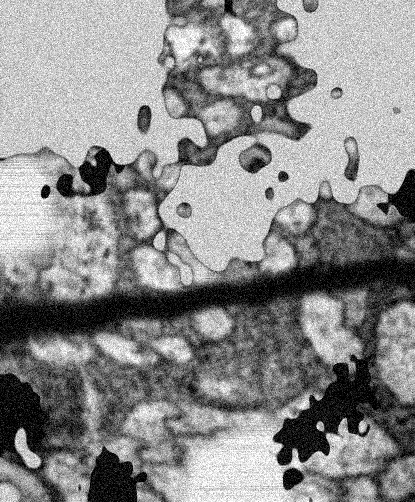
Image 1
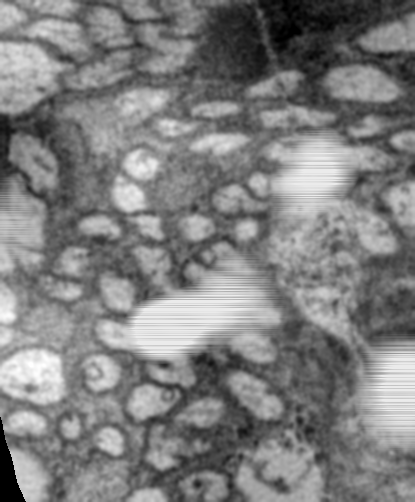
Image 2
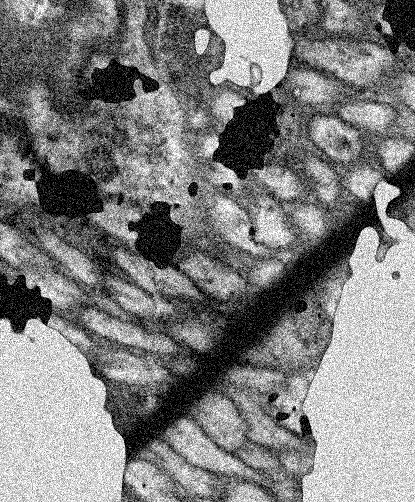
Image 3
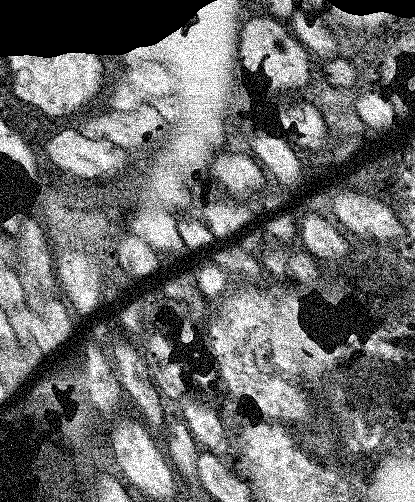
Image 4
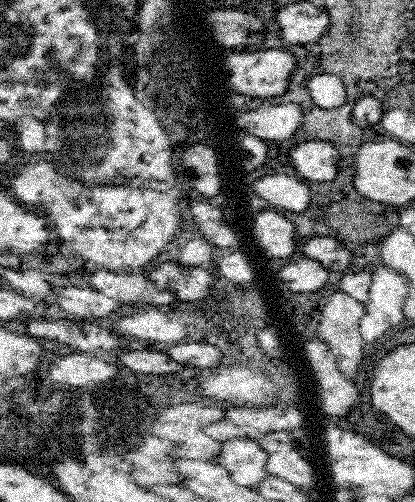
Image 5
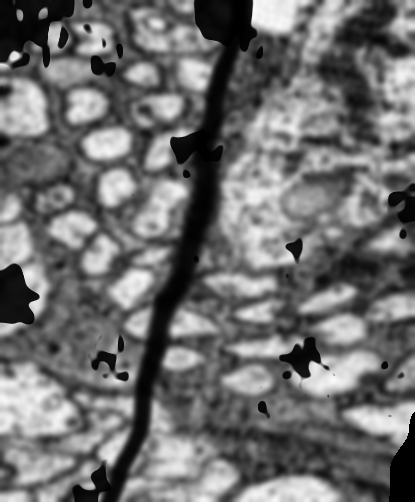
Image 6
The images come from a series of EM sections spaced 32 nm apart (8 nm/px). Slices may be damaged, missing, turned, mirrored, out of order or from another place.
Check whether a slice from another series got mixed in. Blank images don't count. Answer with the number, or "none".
none

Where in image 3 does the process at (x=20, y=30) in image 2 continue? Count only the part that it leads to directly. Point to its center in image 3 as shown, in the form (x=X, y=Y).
(x=261, y=430)

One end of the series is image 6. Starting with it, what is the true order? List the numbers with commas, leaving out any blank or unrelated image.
6, 1, 3, 5, 4, 2

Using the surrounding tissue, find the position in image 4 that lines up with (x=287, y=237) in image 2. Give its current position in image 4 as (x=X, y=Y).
(x=237, y=313)

